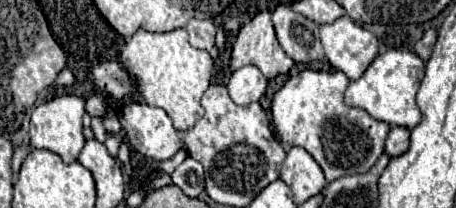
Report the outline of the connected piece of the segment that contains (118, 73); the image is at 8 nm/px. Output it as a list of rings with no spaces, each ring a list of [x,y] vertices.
[[[104,62],[92,68],[94,82],[114,98],[122,98],[134,90],[128,72],[118,62]]]

